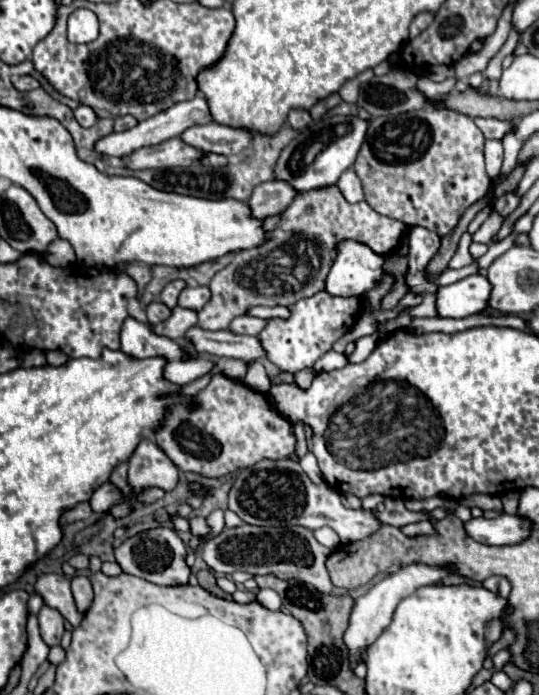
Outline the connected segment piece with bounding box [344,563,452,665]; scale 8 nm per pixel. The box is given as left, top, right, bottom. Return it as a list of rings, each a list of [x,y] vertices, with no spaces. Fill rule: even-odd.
[[[410,563],[410,565],[404,565],[400,567],[398,571],[390,573],[388,577],[384,577],[382,581],[378,581],[366,595],[362,595],[358,599],[358,605],[354,605],[354,611],[350,615],[350,625],[346,629],[346,645],[350,647],[350,659],[352,659],[352,665],[356,661],[360,661],[360,655],[362,651],[366,651],[366,647],[370,643],[374,643],[374,639],[378,639],[378,635],[386,629],[386,623],[390,623],[392,619],[392,613],[394,613],[394,607],[400,603],[400,599],[408,597],[410,593],[414,593],[418,587],[424,587],[424,585],[430,585],[430,583],[436,583],[444,577],[448,577],[452,573],[450,567],[438,567],[438,565],[424,565],[424,563]]]

